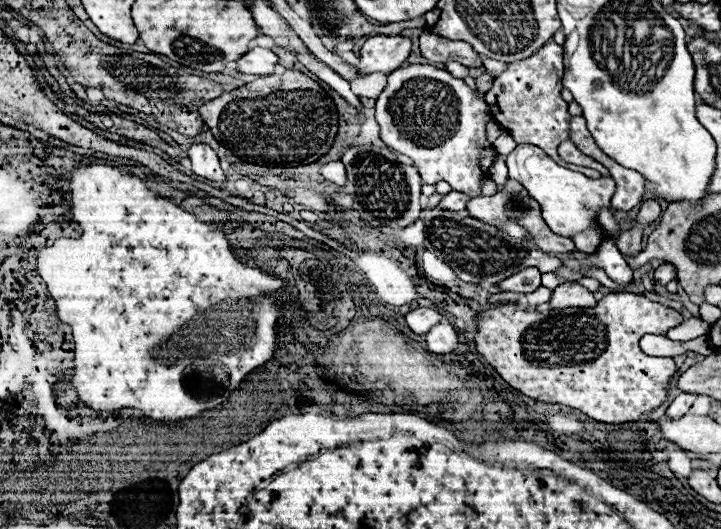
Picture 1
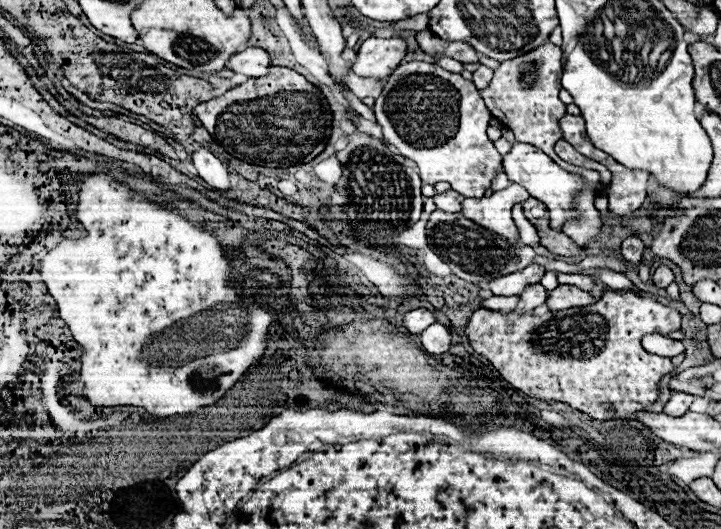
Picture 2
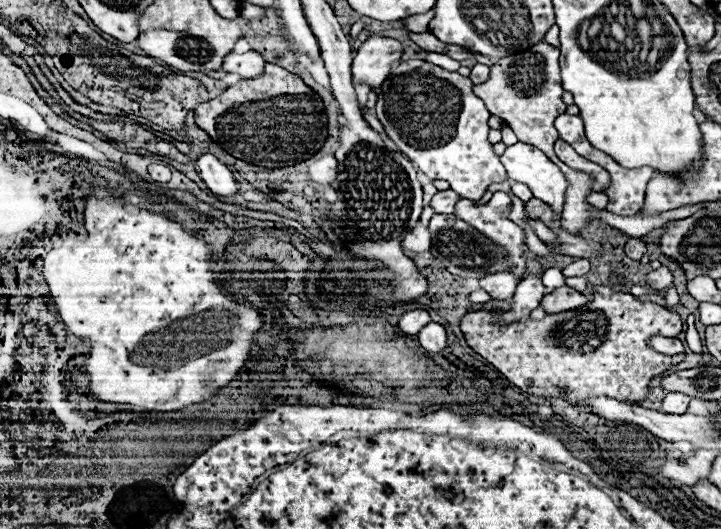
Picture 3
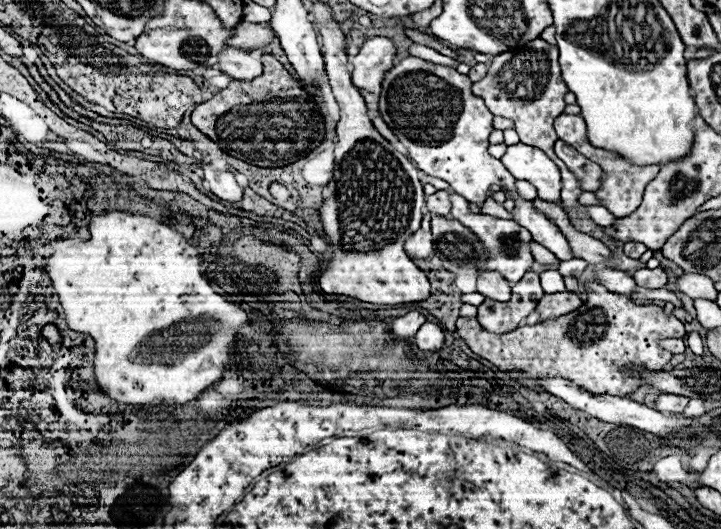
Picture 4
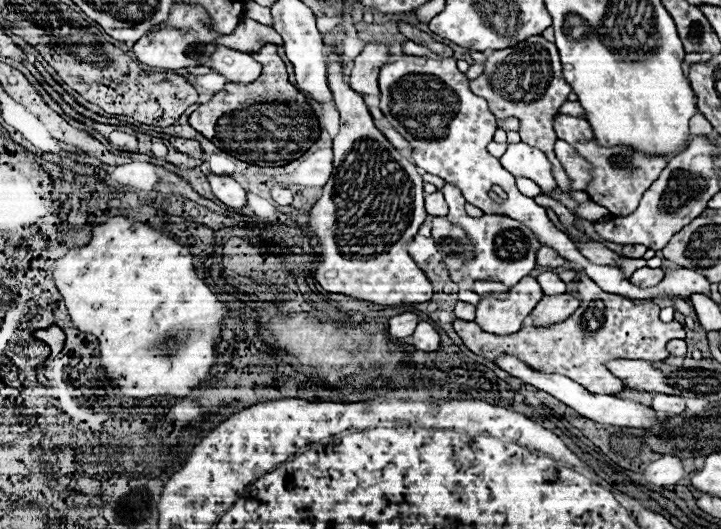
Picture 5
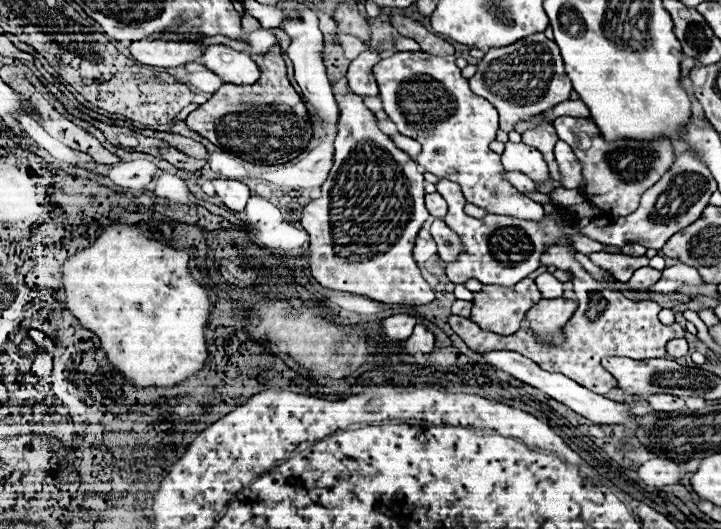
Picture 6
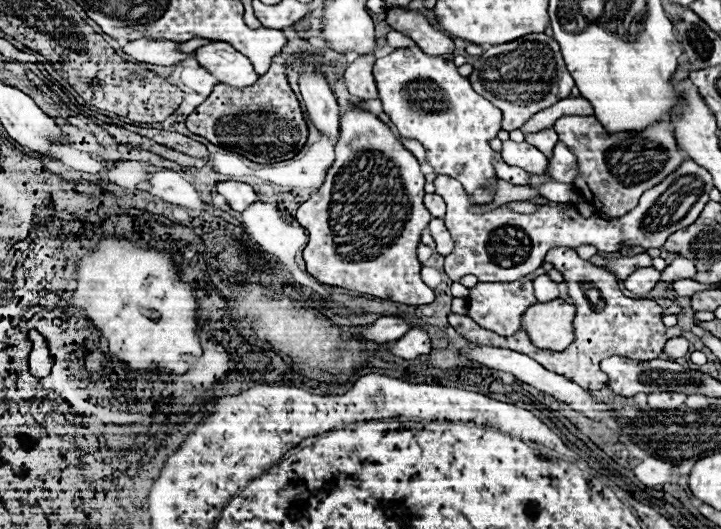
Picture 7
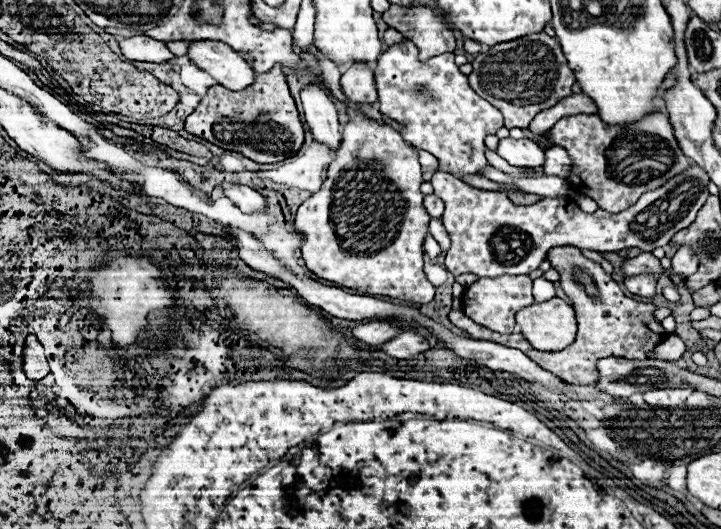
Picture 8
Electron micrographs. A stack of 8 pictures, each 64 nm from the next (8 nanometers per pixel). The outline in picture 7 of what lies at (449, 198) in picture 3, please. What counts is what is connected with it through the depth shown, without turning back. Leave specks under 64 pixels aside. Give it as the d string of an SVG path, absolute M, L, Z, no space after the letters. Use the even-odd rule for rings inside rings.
M426 194L424 196L424 206L428 208L428 212L432 214L432 218L442 218L444 212L446 212L446 204L440 196L436 194Z

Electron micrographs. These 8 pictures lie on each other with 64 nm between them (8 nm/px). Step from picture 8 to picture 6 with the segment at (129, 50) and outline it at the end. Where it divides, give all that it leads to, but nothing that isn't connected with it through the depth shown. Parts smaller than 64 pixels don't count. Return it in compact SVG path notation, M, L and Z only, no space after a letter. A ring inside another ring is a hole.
M138 40L128 46L130 54L144 66L176 68L188 62L200 62L202 46L192 40L184 42L166 42L166 40Z

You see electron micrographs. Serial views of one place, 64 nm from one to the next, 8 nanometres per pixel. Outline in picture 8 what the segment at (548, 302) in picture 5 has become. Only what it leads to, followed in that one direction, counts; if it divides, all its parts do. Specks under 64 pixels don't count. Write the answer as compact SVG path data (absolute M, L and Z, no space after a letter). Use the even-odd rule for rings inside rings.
M560 298L522 308L516 312L516 322L536 350L562 350L576 338L574 310Z

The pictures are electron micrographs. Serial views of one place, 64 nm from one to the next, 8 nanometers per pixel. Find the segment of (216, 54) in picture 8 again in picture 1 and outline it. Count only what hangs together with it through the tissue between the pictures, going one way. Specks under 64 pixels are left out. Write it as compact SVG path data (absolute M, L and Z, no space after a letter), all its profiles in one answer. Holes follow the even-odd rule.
M252 48L246 54L242 54L236 60L236 70L242 74L254 74L254 76L268 76L274 72L278 64L278 58L272 50L268 48Z

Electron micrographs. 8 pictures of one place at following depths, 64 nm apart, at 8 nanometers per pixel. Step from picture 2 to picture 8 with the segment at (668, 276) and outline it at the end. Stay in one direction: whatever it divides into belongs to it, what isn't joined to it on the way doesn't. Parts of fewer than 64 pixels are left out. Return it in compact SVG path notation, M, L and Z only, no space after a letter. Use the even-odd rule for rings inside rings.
M656 274L628 276L628 278L624 278L624 284L636 296L646 296L646 298L656 296Z

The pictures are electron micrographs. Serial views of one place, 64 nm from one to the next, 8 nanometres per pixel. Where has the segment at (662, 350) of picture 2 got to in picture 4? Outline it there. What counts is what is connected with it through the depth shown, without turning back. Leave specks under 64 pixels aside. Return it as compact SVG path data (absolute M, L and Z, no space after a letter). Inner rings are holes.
M672 338L672 340L664 340L662 348L672 352L672 354L684 354L686 352L686 344L682 338Z

